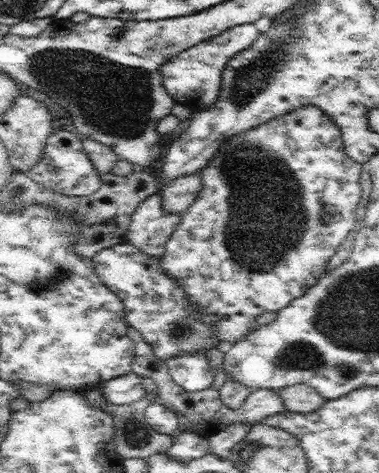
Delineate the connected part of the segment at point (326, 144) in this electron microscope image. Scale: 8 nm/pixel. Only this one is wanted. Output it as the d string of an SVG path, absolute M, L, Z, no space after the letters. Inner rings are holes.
M305 106L293 114L287 114L283 118L275 118L273 122L267 122L265 126L253 128L249 132L237 134L224 142L212 164L202 172L204 176L204 189L201 191L197 202L185 213L175 237L168 244L168 252L162 257L164 269L178 280L185 289L188 298L202 314L205 322L214 326L214 331L220 340L237 343L247 340L256 331L258 317L266 312L279 312L297 298L303 298L311 286L315 286L326 272L327 263L337 252L337 248L347 239L349 232L355 227L357 220L356 210L362 197L360 174L363 166L349 158L345 148L345 142L341 139L341 130L337 124L329 120L325 110L319 106Z

